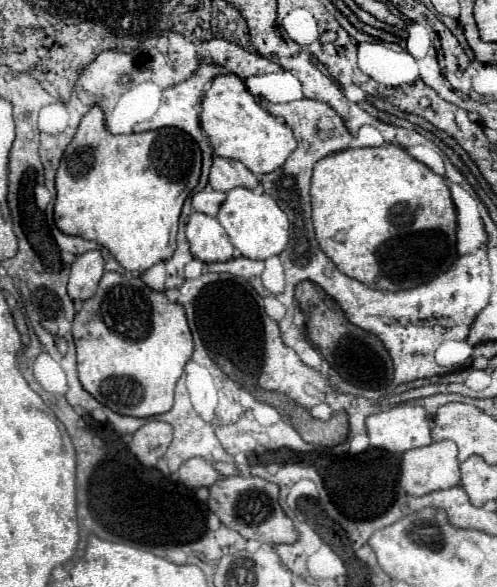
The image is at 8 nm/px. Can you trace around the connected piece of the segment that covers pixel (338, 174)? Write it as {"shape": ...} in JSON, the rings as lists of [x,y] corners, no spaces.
{"shape":[[[398,144],[348,148],[318,160],[310,198],[320,250],[340,272],[366,286],[414,288],[446,272],[458,258],[456,208],[446,180]]]}

